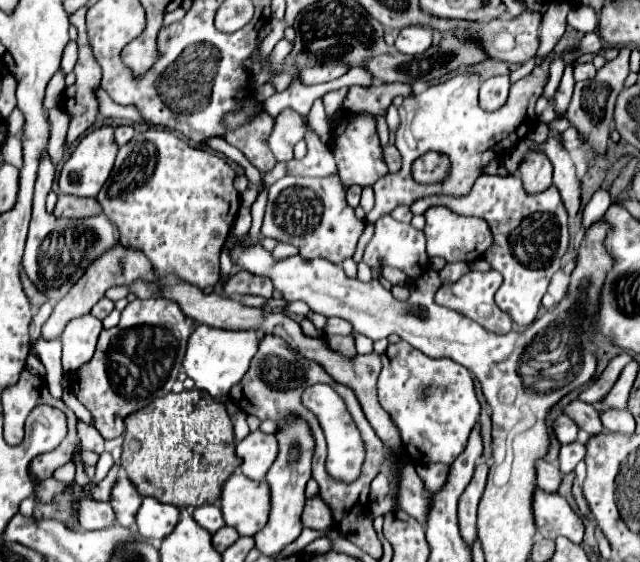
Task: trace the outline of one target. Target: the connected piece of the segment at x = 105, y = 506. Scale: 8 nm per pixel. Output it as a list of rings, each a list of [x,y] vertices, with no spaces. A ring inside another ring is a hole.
[[[79,500],[79,524],[83,530],[101,530],[115,524],[115,514],[109,502]]]

